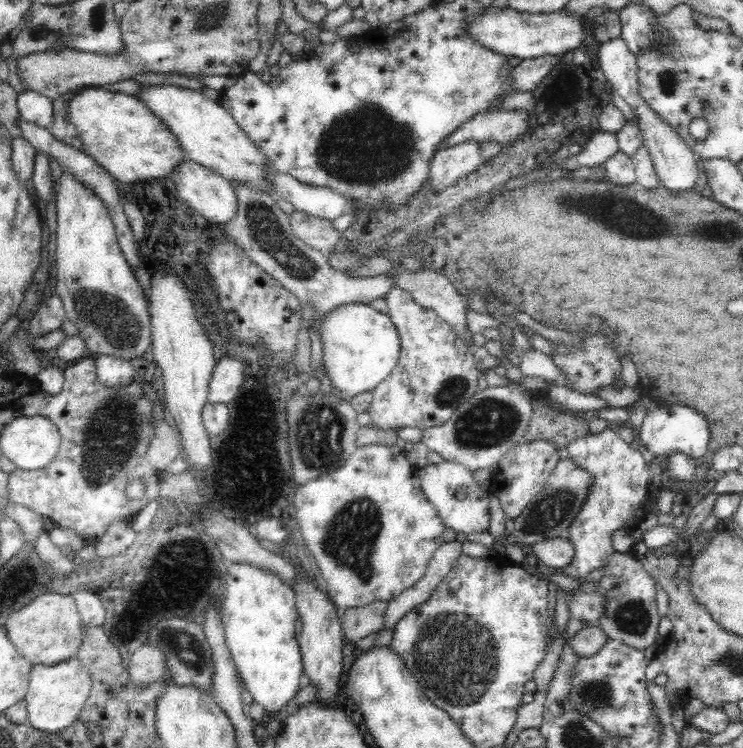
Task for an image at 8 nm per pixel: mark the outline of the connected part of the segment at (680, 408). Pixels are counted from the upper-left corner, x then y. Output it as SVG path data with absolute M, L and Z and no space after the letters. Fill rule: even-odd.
M684 405L652 406L643 420L639 433L640 442L661 462L676 453L695 460L706 454L710 430L706 419L694 409Z

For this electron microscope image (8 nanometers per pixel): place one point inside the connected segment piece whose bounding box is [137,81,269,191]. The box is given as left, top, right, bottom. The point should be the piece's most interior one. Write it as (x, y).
(211, 137)

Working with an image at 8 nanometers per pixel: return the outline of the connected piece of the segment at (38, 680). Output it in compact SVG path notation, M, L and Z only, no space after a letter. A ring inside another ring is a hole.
M74 656L53 666L32 665L25 698L26 720L39 731L58 732L79 719L88 699L92 680L88 670Z

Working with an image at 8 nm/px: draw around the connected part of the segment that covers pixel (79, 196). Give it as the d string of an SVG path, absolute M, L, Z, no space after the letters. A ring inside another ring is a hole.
M64 171L57 185L56 204L56 289L64 305L66 318L81 332L81 337L97 356L108 355L122 359L136 358L151 346L151 318L144 290L137 282L130 265L124 261L118 246L115 225L105 202L90 188L84 187L70 171Z

